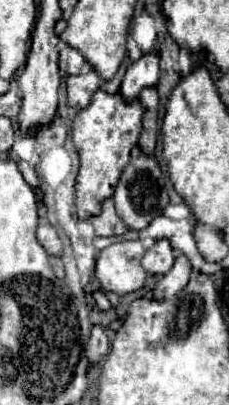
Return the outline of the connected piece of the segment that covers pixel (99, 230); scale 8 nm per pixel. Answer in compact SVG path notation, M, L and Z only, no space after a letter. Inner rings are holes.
M112 199L104 201L104 205L102 205L102 213L100 213L98 217L88 219L88 223L94 225L98 237L112 237L112 235L122 235L122 233L128 231L126 225L122 223L122 219L116 215L114 201L112 201Z

